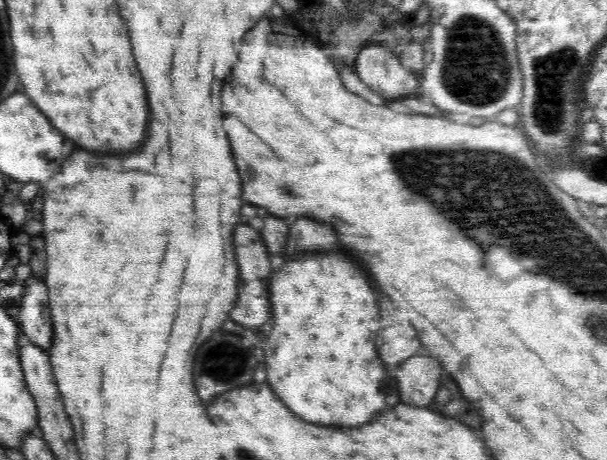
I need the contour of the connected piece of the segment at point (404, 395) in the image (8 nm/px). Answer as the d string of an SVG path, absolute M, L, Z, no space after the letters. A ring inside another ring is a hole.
M421 352L398 366L400 368L394 368L392 374L396 374L402 402L428 406L440 389L442 366L434 358L426 358L426 354Z

